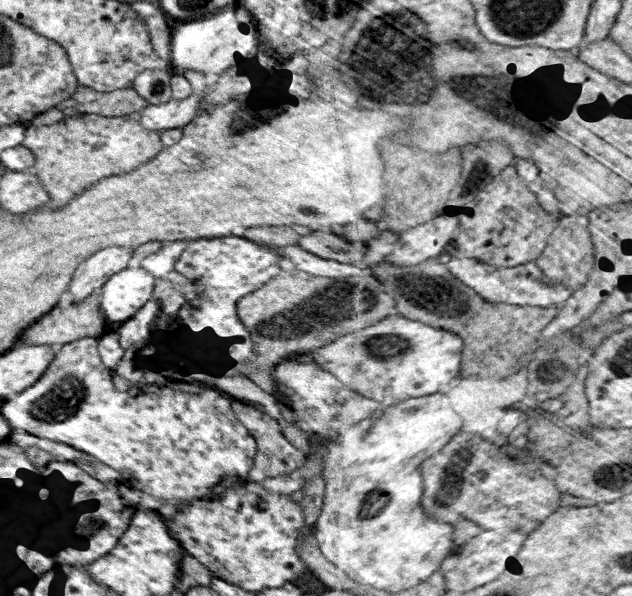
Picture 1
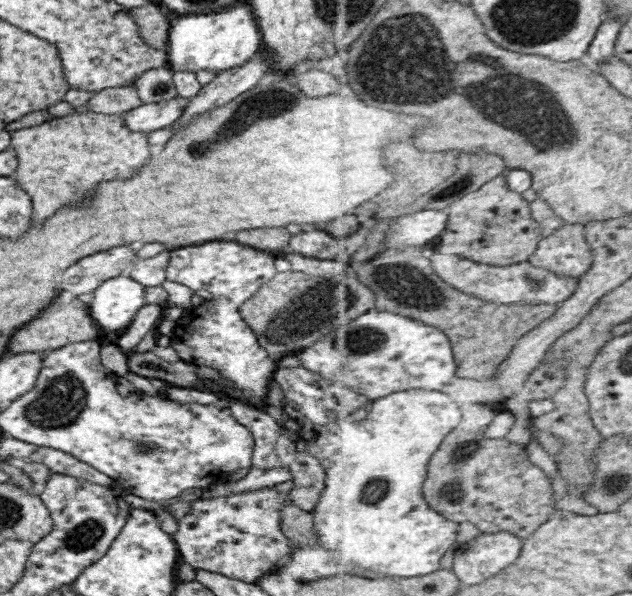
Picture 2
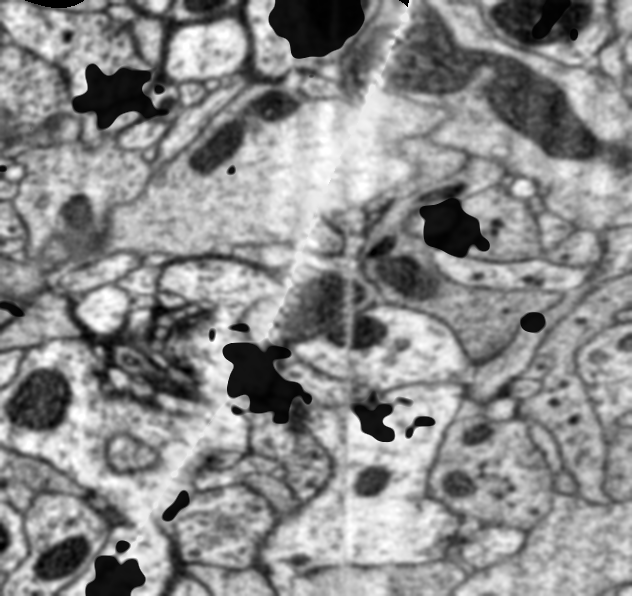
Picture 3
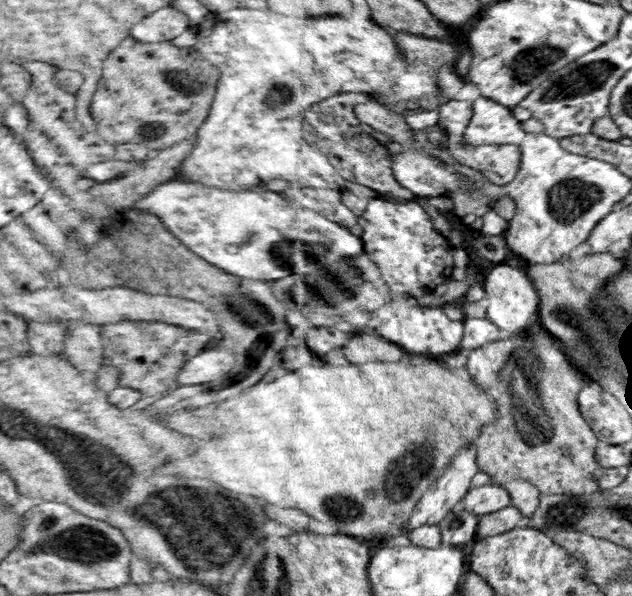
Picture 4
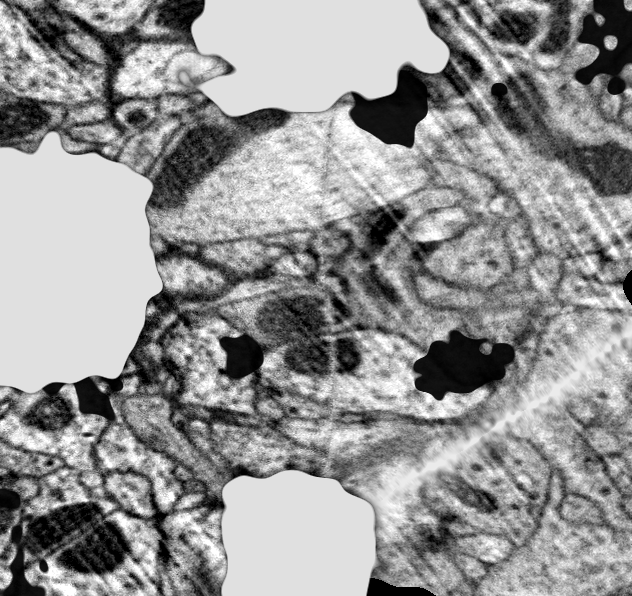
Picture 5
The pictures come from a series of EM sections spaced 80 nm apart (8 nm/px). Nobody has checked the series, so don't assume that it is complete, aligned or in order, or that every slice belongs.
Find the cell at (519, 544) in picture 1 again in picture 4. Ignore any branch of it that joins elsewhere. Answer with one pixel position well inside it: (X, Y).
(163, 24)

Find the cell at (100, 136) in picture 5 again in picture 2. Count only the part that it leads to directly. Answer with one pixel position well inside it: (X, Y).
(147, 118)

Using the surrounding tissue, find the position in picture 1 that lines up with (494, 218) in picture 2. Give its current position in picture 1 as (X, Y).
(505, 217)

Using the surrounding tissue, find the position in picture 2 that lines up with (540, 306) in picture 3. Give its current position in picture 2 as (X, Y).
(539, 316)

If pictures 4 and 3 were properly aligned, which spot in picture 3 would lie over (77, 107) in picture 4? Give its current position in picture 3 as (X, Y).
(557, 455)

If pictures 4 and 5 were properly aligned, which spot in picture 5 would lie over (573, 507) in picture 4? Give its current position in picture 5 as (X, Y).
(7, 124)

